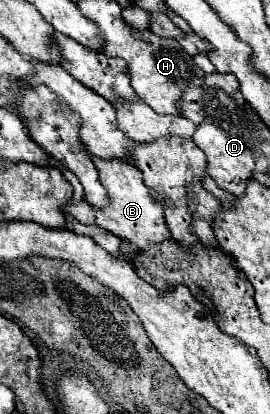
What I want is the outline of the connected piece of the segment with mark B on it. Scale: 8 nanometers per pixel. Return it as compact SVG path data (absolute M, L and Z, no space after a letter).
M92 156L92 162L96 164L96 170L100 172L100 182L102 186L108 190L110 196L110 204L102 210L94 210L92 206L88 206L84 200L78 204L68 204L66 212L72 214L76 220L80 220L82 224L94 224L104 228L106 232L128 240L130 244L134 244L138 250L148 250L154 244L160 244L162 240L172 238L170 230L166 226L164 220L164 204L156 202L152 190L148 186L144 186L142 180L142 172L128 162L118 162L118 160L100 160L98 156Z

